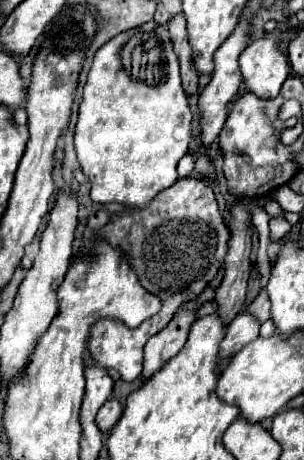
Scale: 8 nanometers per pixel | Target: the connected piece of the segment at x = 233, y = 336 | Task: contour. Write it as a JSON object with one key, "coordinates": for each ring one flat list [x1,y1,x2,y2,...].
{"coordinates":[[240,312,226,328,226,338,220,342,220,350,218,356,220,358,230,358,234,356,242,346,246,346,248,342,252,342,258,336,258,320,248,314,248,312]]}

